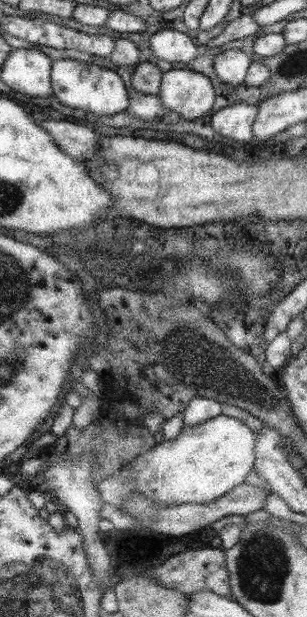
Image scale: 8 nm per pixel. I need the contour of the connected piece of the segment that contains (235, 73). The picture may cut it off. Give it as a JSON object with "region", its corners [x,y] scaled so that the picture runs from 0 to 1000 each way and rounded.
{"region":[[[785,81],[726,83],[697,96],[697,120],[733,136],[779,139],[808,123],[821,97]]]}

